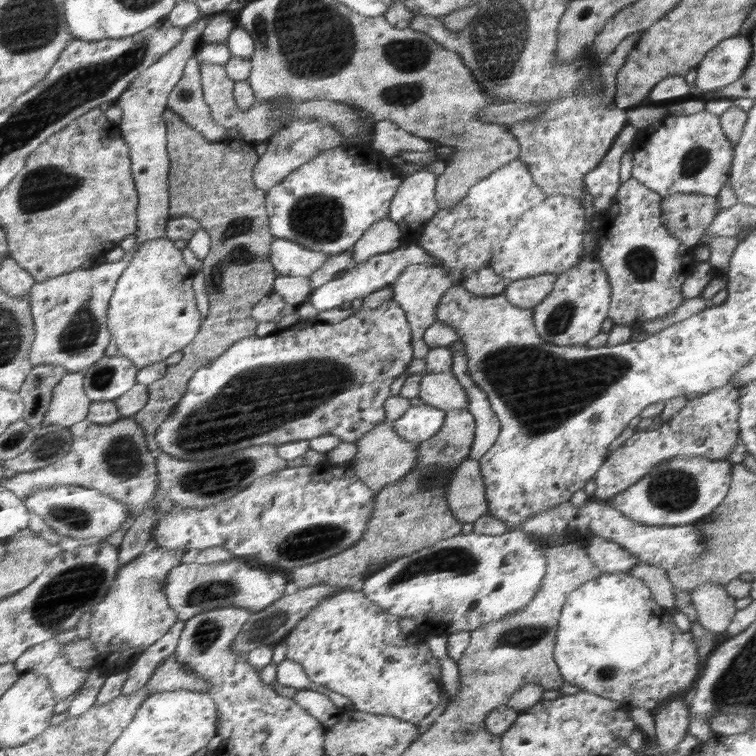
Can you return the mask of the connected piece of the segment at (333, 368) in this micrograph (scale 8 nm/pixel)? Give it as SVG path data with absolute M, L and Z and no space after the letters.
M393 298L376 308L360 307L336 324L312 322L311 326L277 331L263 338L241 339L192 376L187 396L156 432L156 439L168 454L197 462L248 447L279 446L330 434L354 443L386 420L383 405L391 396L390 384L412 362L411 340L406 312Z

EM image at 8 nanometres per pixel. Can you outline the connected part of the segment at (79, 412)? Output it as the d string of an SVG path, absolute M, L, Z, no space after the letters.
M86 371L69 372L58 384L44 426L55 424L60 428L73 427L89 419L93 400L85 388L86 378Z

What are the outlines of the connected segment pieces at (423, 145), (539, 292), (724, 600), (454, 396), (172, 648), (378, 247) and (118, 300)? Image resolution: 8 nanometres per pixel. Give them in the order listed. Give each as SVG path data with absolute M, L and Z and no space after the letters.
M381 120L375 123L374 136L370 146L382 157L386 157L389 160L399 155L400 150L430 152L439 147L436 141L430 141L406 132L390 120Z
M544 274L511 281L503 295L517 307L533 309L555 290L558 278L556 275Z
M704 583L690 591L690 598L697 610L698 622L713 633L726 631L734 614L738 612L734 607L737 598L730 596L720 583Z
M451 372L426 373L420 379L419 397L424 403L444 409L468 408L468 394Z
M179 621L162 640L156 642L152 648L144 652L144 655L140 656L138 662L130 668L128 683L123 684L123 694L134 694L150 683L156 670L168 657L177 652L185 628L186 622Z
M388 216L374 224L351 249L354 264L361 264L376 254L390 252L402 246L403 232Z
M174 240L149 241L140 248L129 270L124 277L120 278L120 284L111 302L108 324L111 332L115 334L114 342L118 345L118 354L128 355L142 370L168 360L170 356L174 356L176 352L183 351L192 344L200 328L200 312L196 310L196 300L192 294L192 276L194 272L184 262L184 254Z

